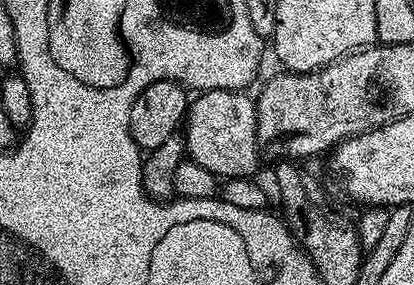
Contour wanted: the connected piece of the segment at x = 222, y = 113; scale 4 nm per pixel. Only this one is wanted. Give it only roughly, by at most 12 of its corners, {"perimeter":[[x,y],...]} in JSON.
{"perimeter":[[246,91],[199,92],[181,135],[216,178],[254,177],[261,145]]}

